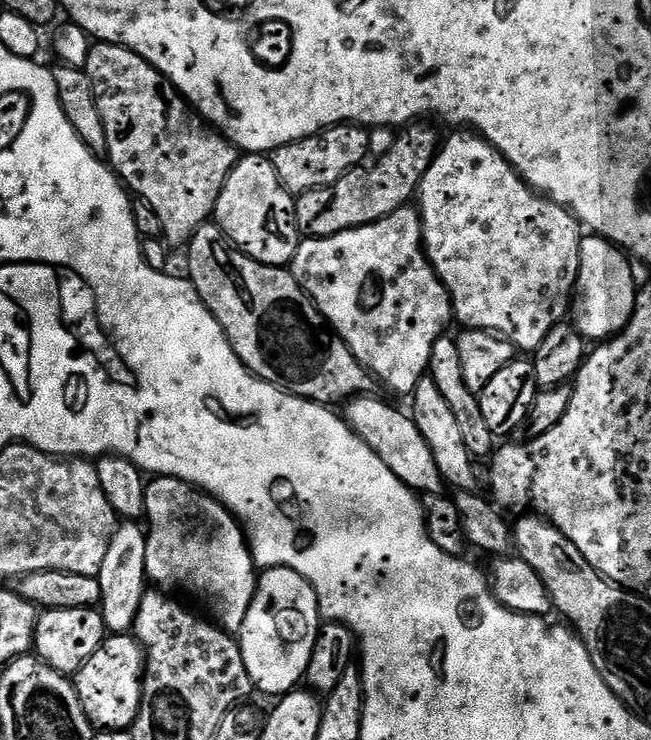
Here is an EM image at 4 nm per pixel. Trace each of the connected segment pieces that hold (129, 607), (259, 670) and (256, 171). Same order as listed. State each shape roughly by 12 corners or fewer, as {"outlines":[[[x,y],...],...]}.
{"outlines":[[[115,525],[99,574],[104,626],[133,631],[146,591],[145,529]],[[259,573],[238,633],[257,693],[305,679],[321,623],[311,582]],[[264,154],[237,159],[214,222],[275,268],[302,239],[294,197]]]}

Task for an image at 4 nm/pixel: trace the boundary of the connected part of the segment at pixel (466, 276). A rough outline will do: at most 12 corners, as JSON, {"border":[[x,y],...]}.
{"border":[[483,136],[420,183],[464,328],[524,354],[569,315],[582,225]]}

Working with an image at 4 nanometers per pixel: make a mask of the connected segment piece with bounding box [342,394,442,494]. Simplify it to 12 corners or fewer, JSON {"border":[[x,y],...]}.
{"border":[[376,394],[342,415],[408,488],[439,493],[440,471],[407,411]]}

